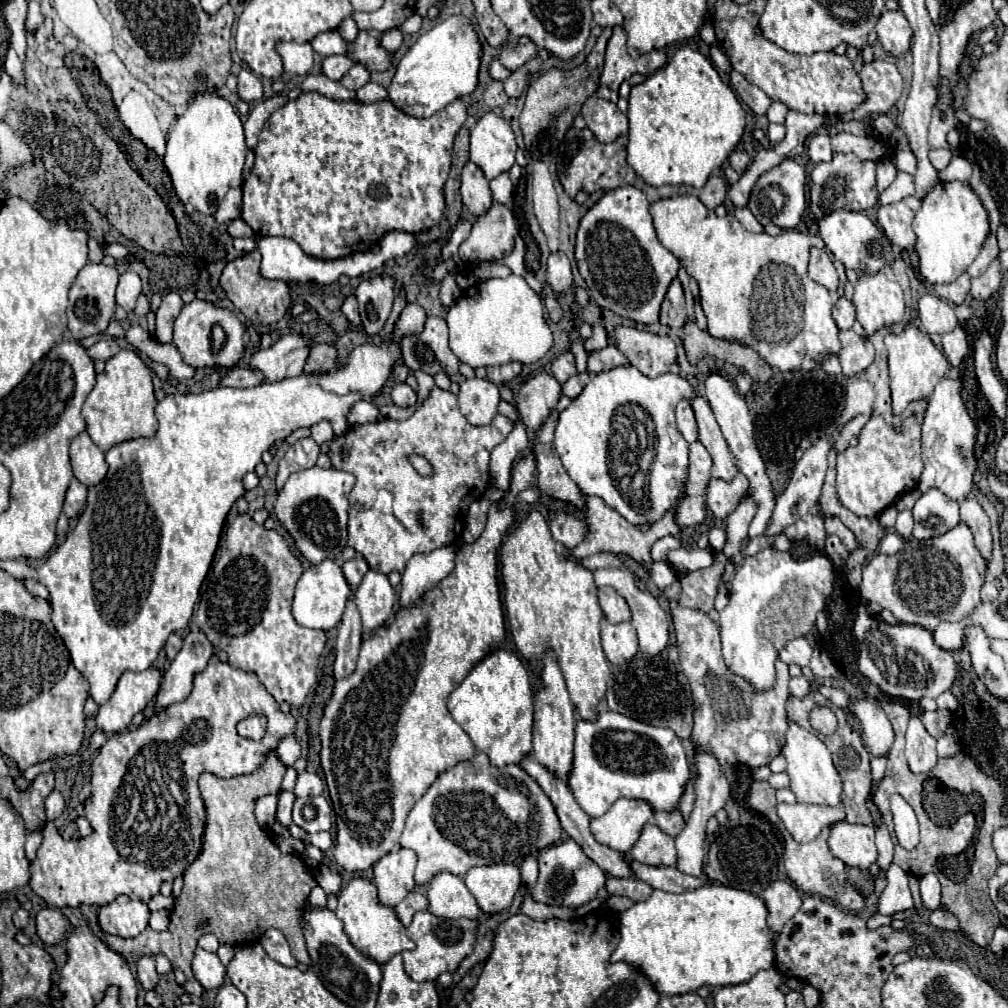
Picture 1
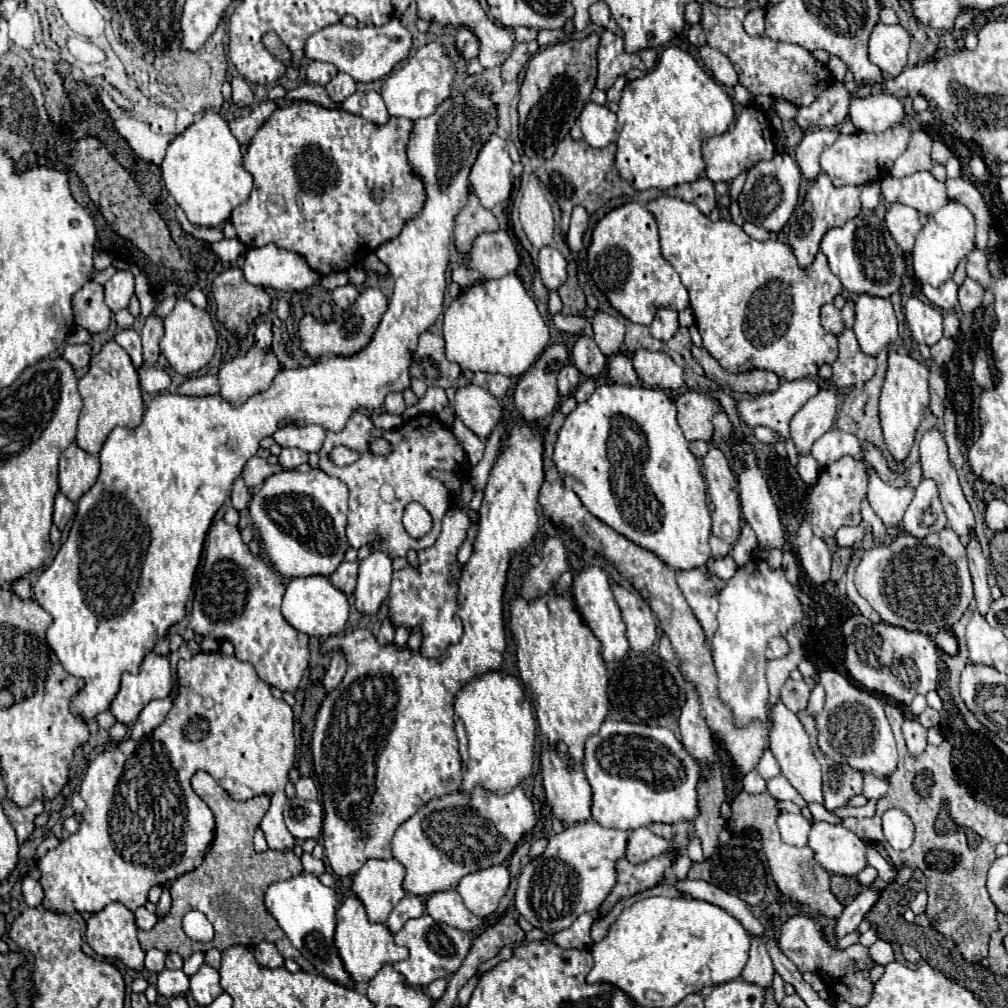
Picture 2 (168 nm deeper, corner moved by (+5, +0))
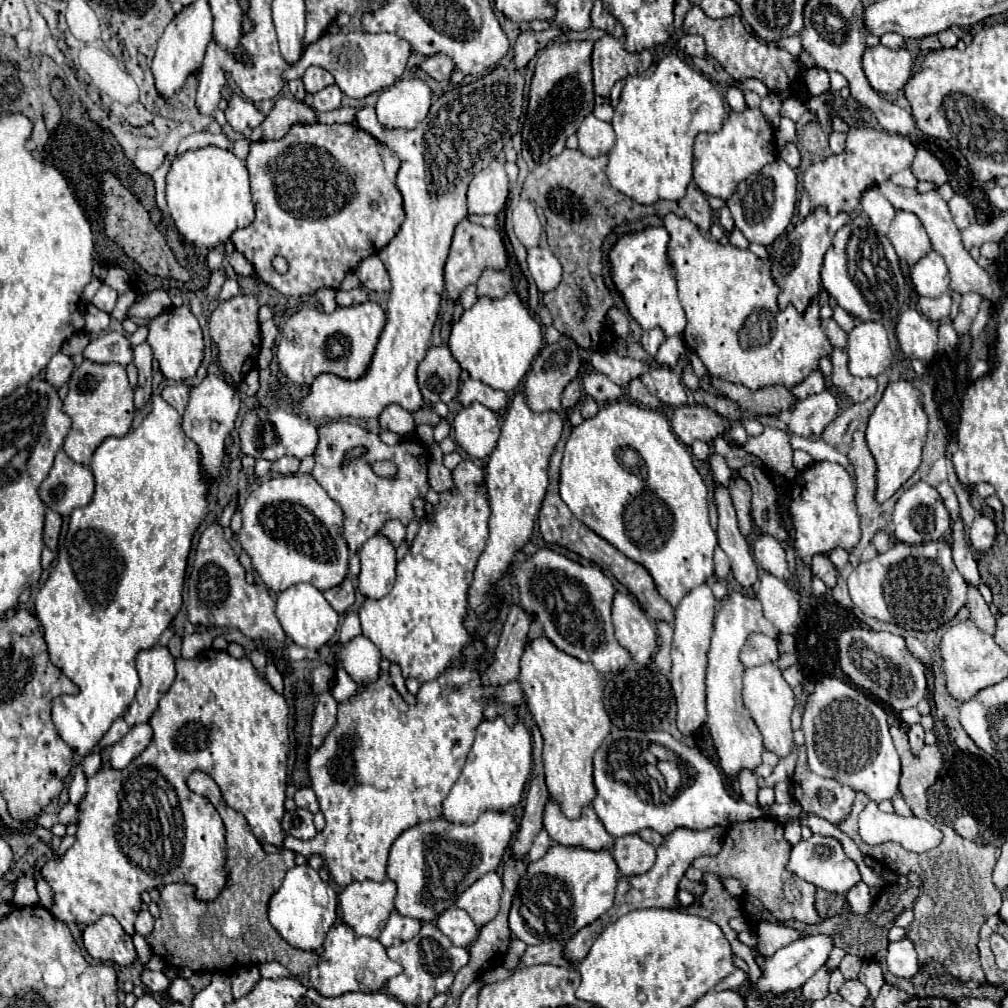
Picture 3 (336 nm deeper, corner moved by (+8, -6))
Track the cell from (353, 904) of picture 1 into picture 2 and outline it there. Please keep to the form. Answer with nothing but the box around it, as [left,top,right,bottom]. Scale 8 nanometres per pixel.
[335,895,409,983]

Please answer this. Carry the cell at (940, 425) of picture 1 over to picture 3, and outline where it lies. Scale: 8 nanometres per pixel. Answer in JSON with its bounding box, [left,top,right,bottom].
[952,519,980,587]

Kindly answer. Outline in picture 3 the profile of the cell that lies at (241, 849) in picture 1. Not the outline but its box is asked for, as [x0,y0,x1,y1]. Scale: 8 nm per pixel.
[146,771,318,979]

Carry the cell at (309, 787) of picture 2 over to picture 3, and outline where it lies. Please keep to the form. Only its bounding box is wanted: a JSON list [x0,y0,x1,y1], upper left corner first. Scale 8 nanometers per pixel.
[294,787,318,813]

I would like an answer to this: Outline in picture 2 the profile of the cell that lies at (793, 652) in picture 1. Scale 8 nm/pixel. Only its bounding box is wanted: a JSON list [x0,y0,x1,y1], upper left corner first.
[767,637,791,659]

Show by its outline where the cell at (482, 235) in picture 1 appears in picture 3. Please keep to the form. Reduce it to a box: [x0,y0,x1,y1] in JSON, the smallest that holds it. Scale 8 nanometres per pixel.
[476,269,512,297]

